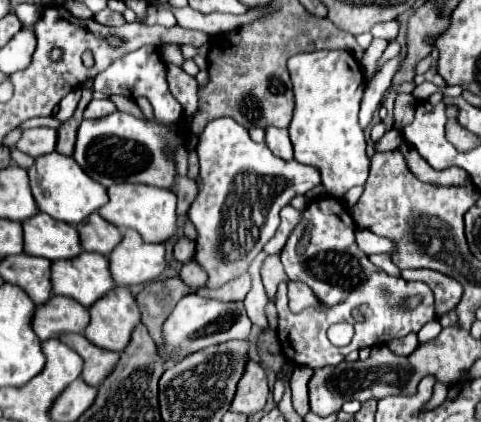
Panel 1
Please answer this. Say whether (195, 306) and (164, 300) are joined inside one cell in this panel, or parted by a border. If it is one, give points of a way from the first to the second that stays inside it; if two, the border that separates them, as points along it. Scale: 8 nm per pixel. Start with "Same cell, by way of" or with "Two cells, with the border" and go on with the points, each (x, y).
Two cells, with the border (167, 353), (163, 336), (164, 323), (174, 310), (174, 307), (180, 302), (180, 299), (194, 291)

